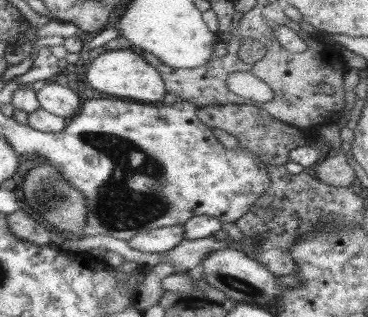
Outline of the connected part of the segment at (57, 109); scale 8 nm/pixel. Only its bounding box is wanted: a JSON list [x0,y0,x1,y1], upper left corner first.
[36,82,83,119]

